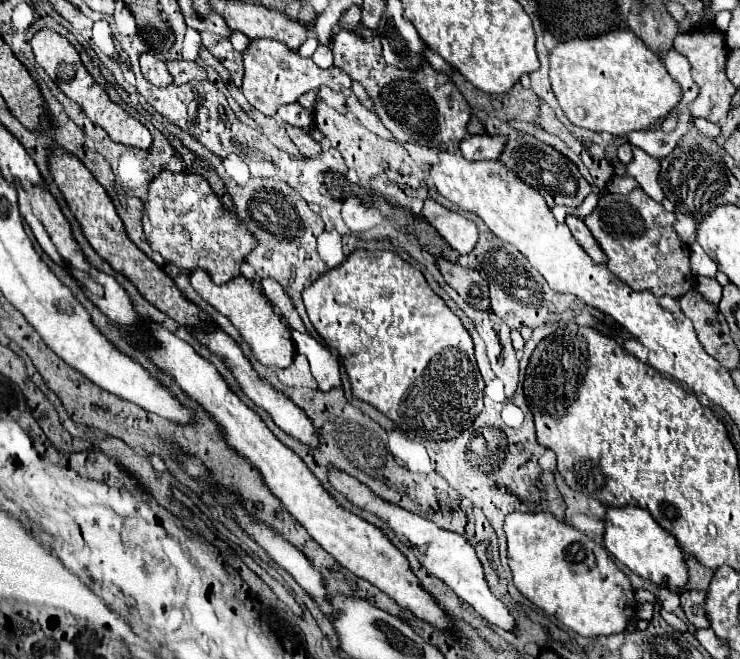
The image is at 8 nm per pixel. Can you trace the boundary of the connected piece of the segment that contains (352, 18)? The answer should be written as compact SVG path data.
M358 6L350 7L350 10L347 10L339 19L341 26L347 30L355 29L361 19L361 8Z

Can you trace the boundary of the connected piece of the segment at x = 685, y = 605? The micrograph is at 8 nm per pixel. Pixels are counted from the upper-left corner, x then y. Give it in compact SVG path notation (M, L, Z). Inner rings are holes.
M682 592L682 610L688 616L688 620L696 626L696 628L708 628L708 620L706 620L706 612L702 612L706 602L706 592Z

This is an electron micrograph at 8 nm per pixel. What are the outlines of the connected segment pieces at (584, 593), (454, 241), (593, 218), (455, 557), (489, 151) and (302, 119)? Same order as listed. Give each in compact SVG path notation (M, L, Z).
M514 512L506 516L504 532L508 536L508 564L514 574L514 586L540 610L556 616L580 636L610 636L626 630L637 606L630 578L614 564L608 552L574 526L556 520L550 512Z
M426 200L424 218L438 230L438 234L458 252L458 254L470 254L472 248L478 242L478 228L472 220L464 218L458 212L452 212L438 204L436 200Z
M640 188L630 194L606 194L584 224L608 256L608 268L634 290L650 290L654 296L680 298L694 284L690 250L674 230L676 216L666 212Z
M330 468L328 478L330 478L330 484L332 484L338 492L342 492L352 504L356 504L356 506L360 506L360 508L364 508L364 510L368 510L368 512L372 512L372 514L384 518L384 520L394 528L394 532L398 534L398 538L402 540L402 544L406 544L407 547L413 549L414 554L418 556L418 560L422 562L422 566L424 566L430 574L434 574L436 578L440 578L444 584L448 584L448 586L458 594L458 598L464 600L464 602L468 602L484 620L488 620L490 624L494 624L494 626L498 626L498 628L502 628L502 630L508 630L508 632L514 632L514 630L516 630L516 620L514 620L514 616L512 616L510 610L490 592L490 588L488 588L488 584L486 584L486 580L484 580L482 564L480 564L480 560L478 560L474 548L468 544L468 540L466 540L464 536L454 534L454 532L450 532L450 530L442 530L442 528L438 528L434 522L430 522L430 520L426 520L426 518L422 518L422 516L418 516L418 514L412 514L412 512L408 512L408 510L402 510L402 508L398 508L398 506L394 506L394 504L384 502L382 498L374 496L374 494L370 492L370 488L366 488L366 486L360 484L356 478L348 476L346 472L342 472L342 470L338 470L338 468Z
M476 134L460 142L460 150L466 160L498 160L504 146L506 136L502 134Z
M298 102L294 104L286 104L278 108L278 116L292 126L300 126L300 128L308 128L308 124L312 122L312 112L302 108Z

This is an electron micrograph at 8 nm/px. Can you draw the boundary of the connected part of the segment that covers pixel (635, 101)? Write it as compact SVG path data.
M630 28L614 30L600 38L590 40L568 40L560 42L550 52L550 84L566 114L566 118L580 128L594 132L608 132L614 136L624 136L632 130L646 130L660 118L672 114L682 98L682 88L666 72L662 60L646 48L642 38L638 38Z

